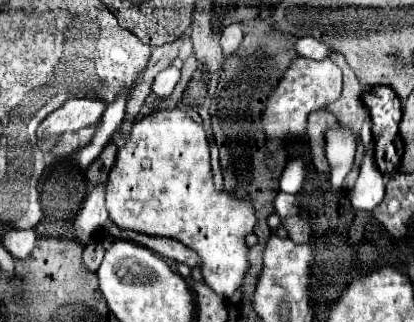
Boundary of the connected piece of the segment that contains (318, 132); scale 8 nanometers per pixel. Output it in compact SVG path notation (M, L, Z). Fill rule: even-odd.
M315 111L309 115L307 141L309 141L313 165L317 171L323 171L323 173L329 173L329 163L325 163L325 131L329 127L339 127L339 121L333 113Z

